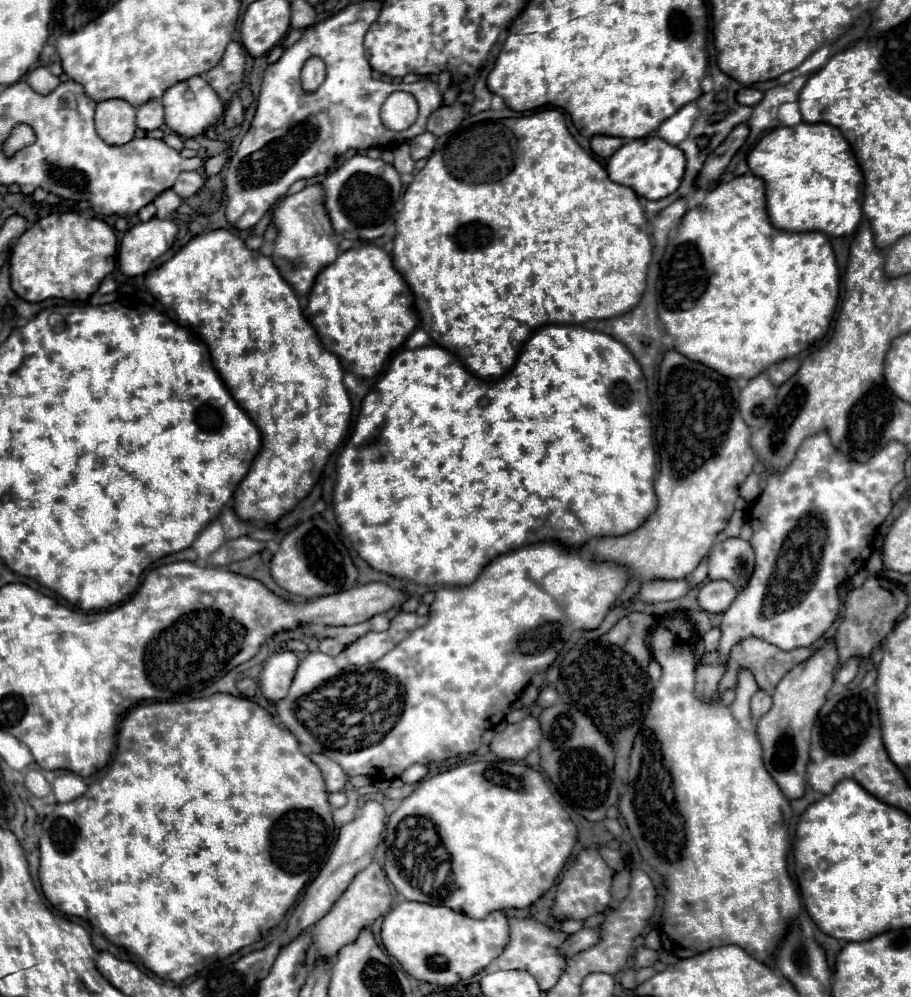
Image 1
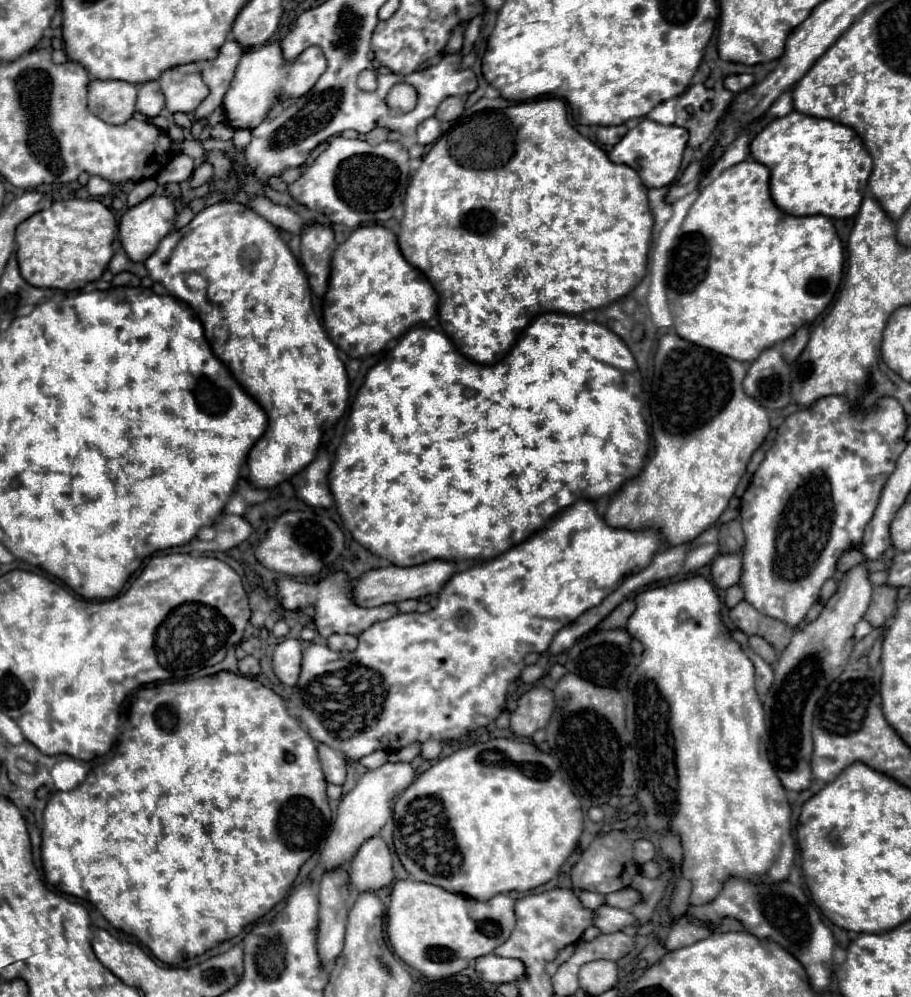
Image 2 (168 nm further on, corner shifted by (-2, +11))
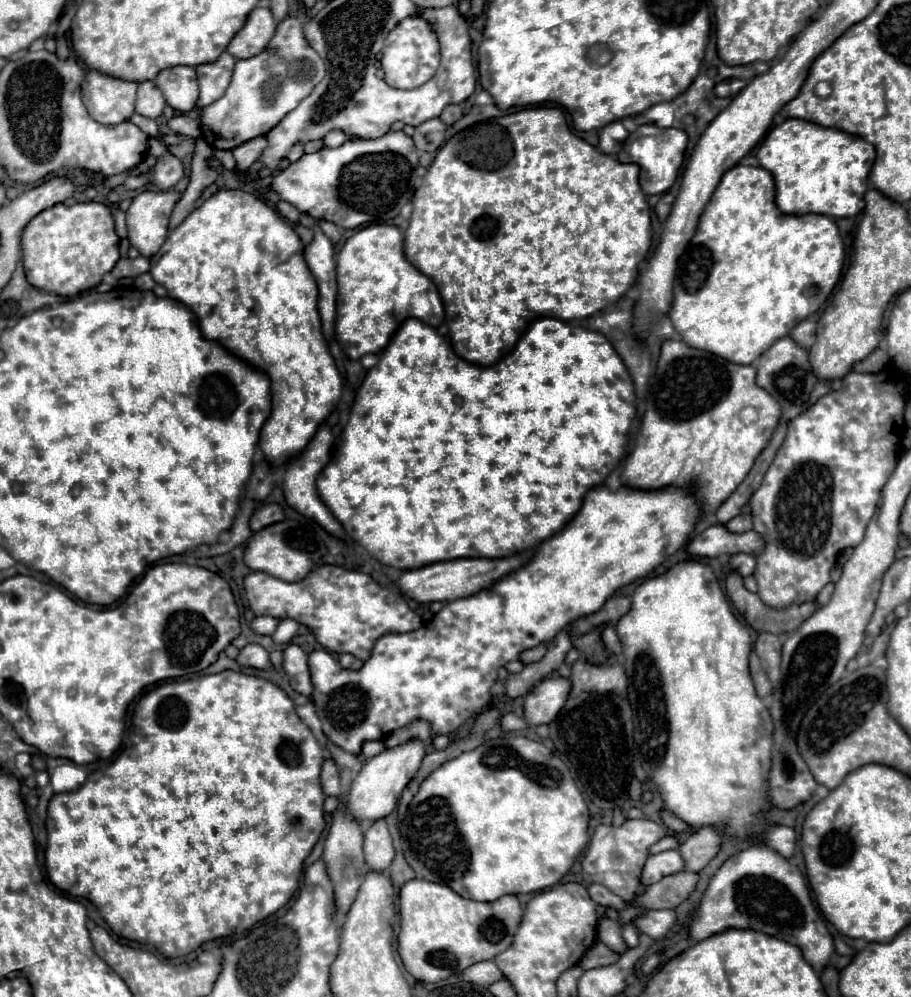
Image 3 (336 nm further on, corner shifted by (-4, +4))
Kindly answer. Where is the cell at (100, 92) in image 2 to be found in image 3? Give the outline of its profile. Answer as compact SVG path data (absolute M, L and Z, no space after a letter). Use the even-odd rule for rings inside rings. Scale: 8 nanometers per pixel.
M90 70L82 84L82 100L96 122L106 126L120 124L134 114L136 88L136 82L118 80Z

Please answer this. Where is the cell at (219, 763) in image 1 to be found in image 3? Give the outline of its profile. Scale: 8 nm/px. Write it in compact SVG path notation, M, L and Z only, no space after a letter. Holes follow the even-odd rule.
M232 670L212 676L204 675L207 674L176 678L146 692L134 708L126 746L116 760L106 768L92 772L76 792L52 796L47 808L46 874L50 882L70 896L90 900L116 936L140 944L152 944L164 958L186 956L200 948L206 940L232 936L238 932L238 928L250 928L258 920L264 920L280 910L298 888L302 864L326 828L326 796L320 786L320 766L324 760L322 750L310 728L296 716L294 702L284 690L258 676L246 676Z

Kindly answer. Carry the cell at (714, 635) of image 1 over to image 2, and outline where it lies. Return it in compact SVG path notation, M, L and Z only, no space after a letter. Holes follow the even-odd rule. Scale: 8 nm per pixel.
M736 583L736 585L732 585L730 589L726 589L726 605L728 607L734 607L738 601L742 601L744 599L744 589L742 589L742 585L740 583Z

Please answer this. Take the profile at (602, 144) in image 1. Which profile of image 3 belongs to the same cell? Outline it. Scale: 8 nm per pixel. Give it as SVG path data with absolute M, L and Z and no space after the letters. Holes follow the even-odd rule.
M612 122L612 124L608 124L608 126L602 130L598 148L600 148L604 154L618 154L618 150L622 148L626 136L628 136L628 132L626 132L626 128L622 126L622 122Z

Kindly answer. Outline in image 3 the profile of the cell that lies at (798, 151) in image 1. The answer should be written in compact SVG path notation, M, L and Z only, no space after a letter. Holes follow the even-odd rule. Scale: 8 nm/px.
M792 118L770 130L758 148L756 158L760 166L774 176L776 204L784 214L824 214L832 218L852 218L864 210L864 194L868 190L868 176L872 170L870 162L876 158L876 152L872 154L872 144L868 144L864 138Z

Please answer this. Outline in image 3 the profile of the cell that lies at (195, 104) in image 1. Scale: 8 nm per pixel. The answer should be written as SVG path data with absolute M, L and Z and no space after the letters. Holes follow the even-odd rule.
M192 66L166 68L156 76L156 86L162 90L166 102L178 112L190 112L198 102L198 80Z

